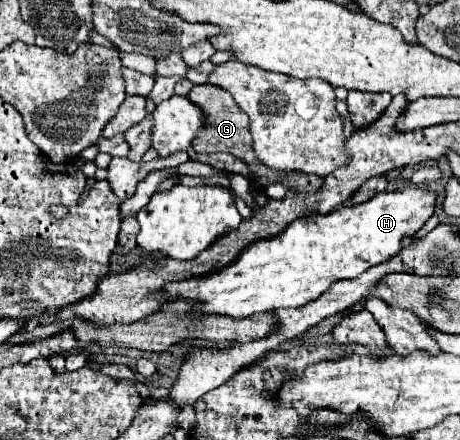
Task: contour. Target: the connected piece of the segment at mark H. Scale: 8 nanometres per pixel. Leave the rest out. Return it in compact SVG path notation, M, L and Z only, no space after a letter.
M420 187L386 191L370 201L352 207L340 207L320 217L296 219L278 237L262 239L246 247L238 259L208 277L190 277L164 285L174 299L196 301L194 313L218 313L230 317L250 317L254 313L300 307L314 301L330 289L332 283L354 279L368 267L388 261L402 249L402 239L414 237L432 217L436 193Z

